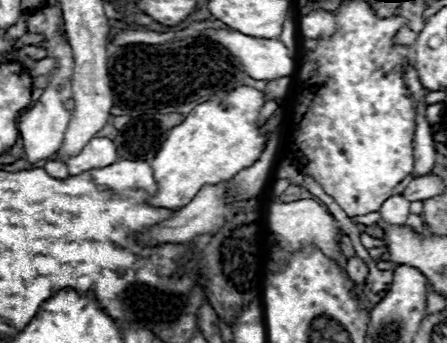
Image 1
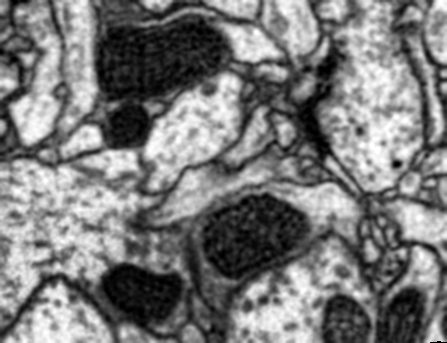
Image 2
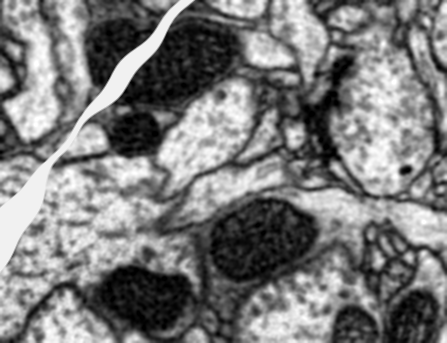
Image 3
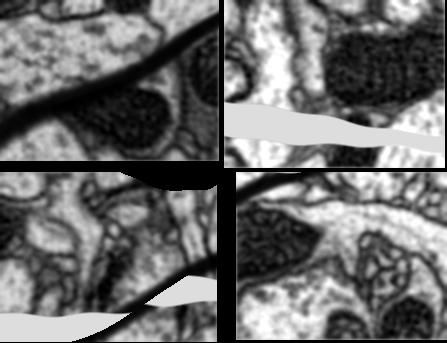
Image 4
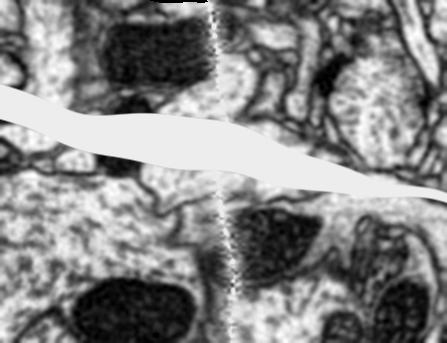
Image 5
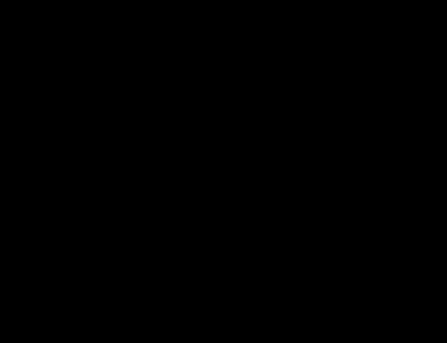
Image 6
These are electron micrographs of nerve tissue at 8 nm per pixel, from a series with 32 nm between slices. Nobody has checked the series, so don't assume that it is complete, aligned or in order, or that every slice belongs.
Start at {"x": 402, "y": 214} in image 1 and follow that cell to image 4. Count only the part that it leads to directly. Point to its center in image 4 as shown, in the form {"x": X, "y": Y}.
{"x": 414, "y": 190}

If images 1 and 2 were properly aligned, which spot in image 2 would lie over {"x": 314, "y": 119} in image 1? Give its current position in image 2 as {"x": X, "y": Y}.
{"x": 332, "y": 99}

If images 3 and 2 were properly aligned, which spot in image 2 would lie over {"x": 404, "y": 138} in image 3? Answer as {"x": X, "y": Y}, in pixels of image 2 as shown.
{"x": 393, "y": 130}

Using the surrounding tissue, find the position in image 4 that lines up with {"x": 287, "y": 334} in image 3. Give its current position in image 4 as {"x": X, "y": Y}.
{"x": 277, "y": 330}

